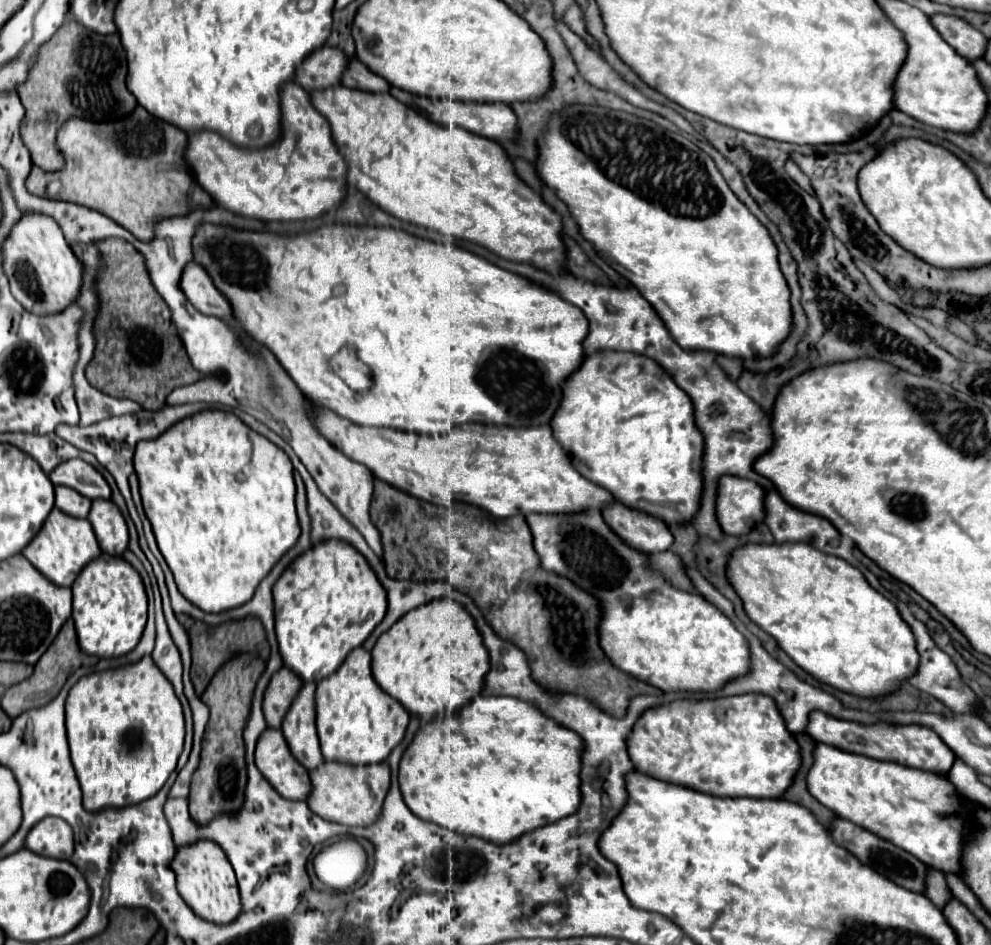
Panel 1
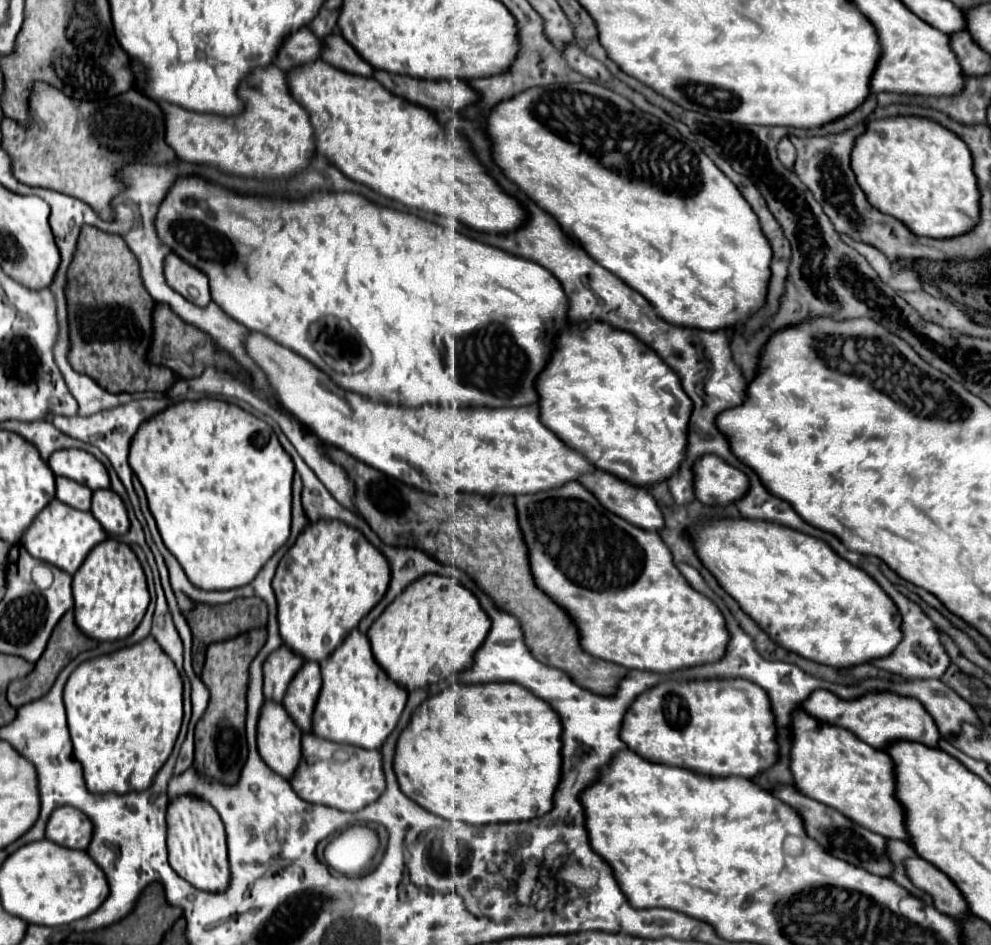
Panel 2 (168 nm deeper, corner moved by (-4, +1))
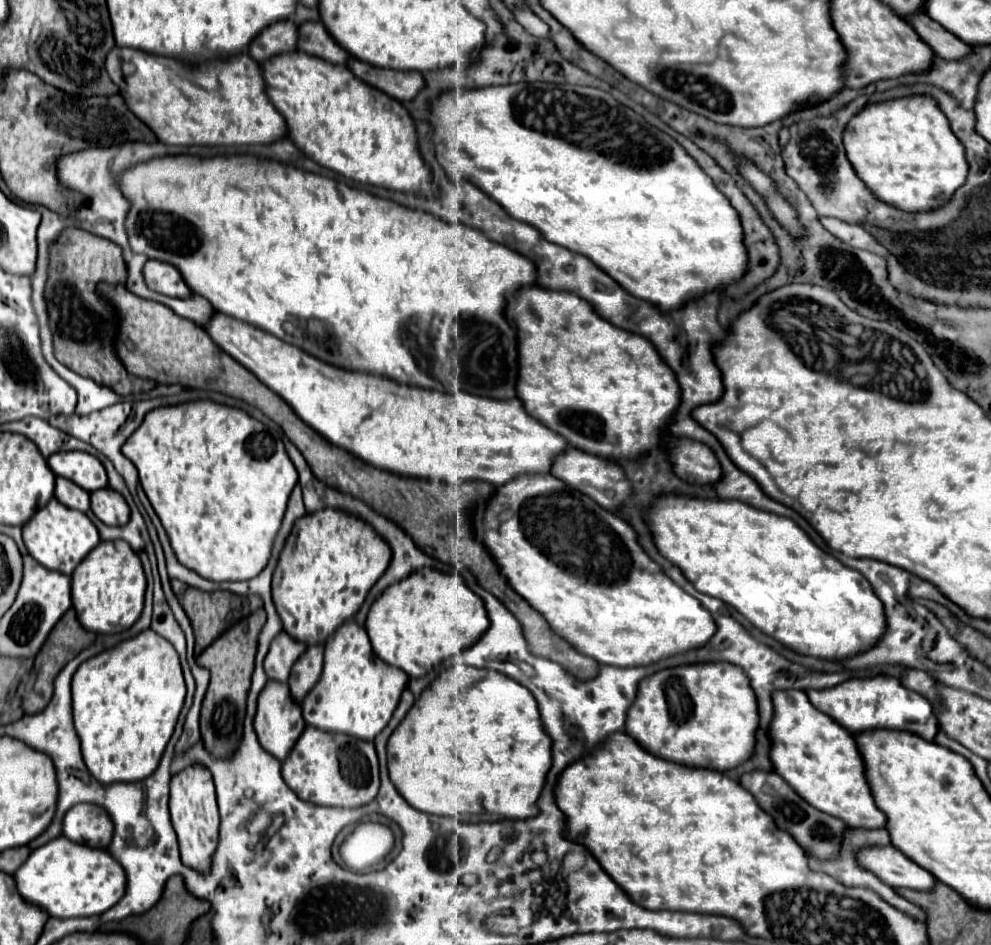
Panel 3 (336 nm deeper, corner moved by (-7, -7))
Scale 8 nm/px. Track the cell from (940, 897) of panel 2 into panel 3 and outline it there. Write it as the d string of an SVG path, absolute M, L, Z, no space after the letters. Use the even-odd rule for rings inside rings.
M873 846L865 848L857 854L859 864L873 874L877 874L883 882L889 882L895 888L911 888L929 892L935 886L935 876L925 872L919 864L909 860L895 846Z

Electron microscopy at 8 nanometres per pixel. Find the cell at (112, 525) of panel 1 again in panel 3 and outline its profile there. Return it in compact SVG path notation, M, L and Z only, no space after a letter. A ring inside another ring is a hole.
M113 488L95 490L91 494L91 510L107 526L125 526L129 522L129 506Z

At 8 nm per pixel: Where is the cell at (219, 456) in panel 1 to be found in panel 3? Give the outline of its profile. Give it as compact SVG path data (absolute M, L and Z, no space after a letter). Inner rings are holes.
M197 400L197 402L181 404L181 406L155 408L155 410L149 412L149 416L145 416L145 422L131 434L129 442L125 442L123 454L137 466L139 482L141 482L151 506L155 508L161 524L165 526L165 532L169 534L169 542L173 546L173 552L177 554L177 560L183 566L189 566L189 570L197 570L197 574L205 576L211 582L251 580L267 566L267 562L271 558L271 552L273 552L273 542L277 538L277 530L281 530L281 522L283 522L283 516L285 516L285 510L287 510L289 494L291 494L293 486L297 484L297 470L295 470L293 462L289 460L283 442L273 438L261 422L257 422L255 418L251 418L249 414L245 414L239 408L223 406L223 404L217 404L217 402L211 402L211 400Z

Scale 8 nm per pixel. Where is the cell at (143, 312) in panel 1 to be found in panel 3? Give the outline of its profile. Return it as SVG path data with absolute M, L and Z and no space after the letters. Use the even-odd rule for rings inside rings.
M67 228L51 248L51 270L45 286L55 358L75 374L109 386L119 396L149 392L159 384L125 372L117 356L115 340L119 336L119 314L117 308L99 294L97 282L109 286L123 286L127 282L127 264L121 246L81 228Z

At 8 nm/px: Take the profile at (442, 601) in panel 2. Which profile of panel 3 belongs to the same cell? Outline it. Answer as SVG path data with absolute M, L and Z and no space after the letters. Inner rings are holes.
M425 568L413 572L403 582L397 582L395 586L387 588L371 606L365 628L373 650L381 660L403 670L409 678L421 678L443 660L453 658L457 652L473 646L473 642L477 642L477 638L481 638L481 634L485 634L485 630L489 628L489 620L481 598L467 588L465 580L459 574L443 574L439 570Z

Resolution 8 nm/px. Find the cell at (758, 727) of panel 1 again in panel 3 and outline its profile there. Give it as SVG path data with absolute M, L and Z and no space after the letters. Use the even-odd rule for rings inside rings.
M729 662L681 666L645 678L639 686L637 700L629 708L625 724L625 734L631 736L643 750L655 754L657 758L671 760L691 768L709 768L717 772L737 768L753 756L757 730L759 730L757 698L753 698L749 678L739 666Z

